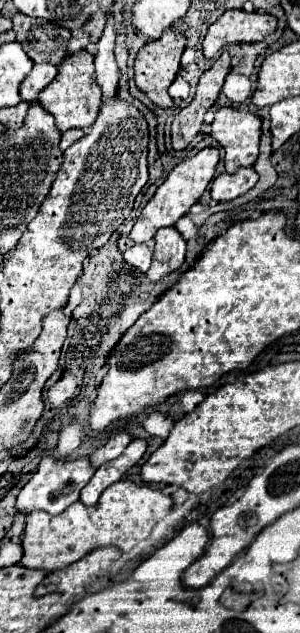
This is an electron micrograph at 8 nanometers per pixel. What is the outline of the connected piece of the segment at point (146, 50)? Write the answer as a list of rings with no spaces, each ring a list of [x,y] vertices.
[[[167,29],[159,41],[143,45],[135,57],[135,85],[157,107],[173,107],[173,99],[167,89],[175,81],[179,71],[179,59],[185,49],[185,37]]]

